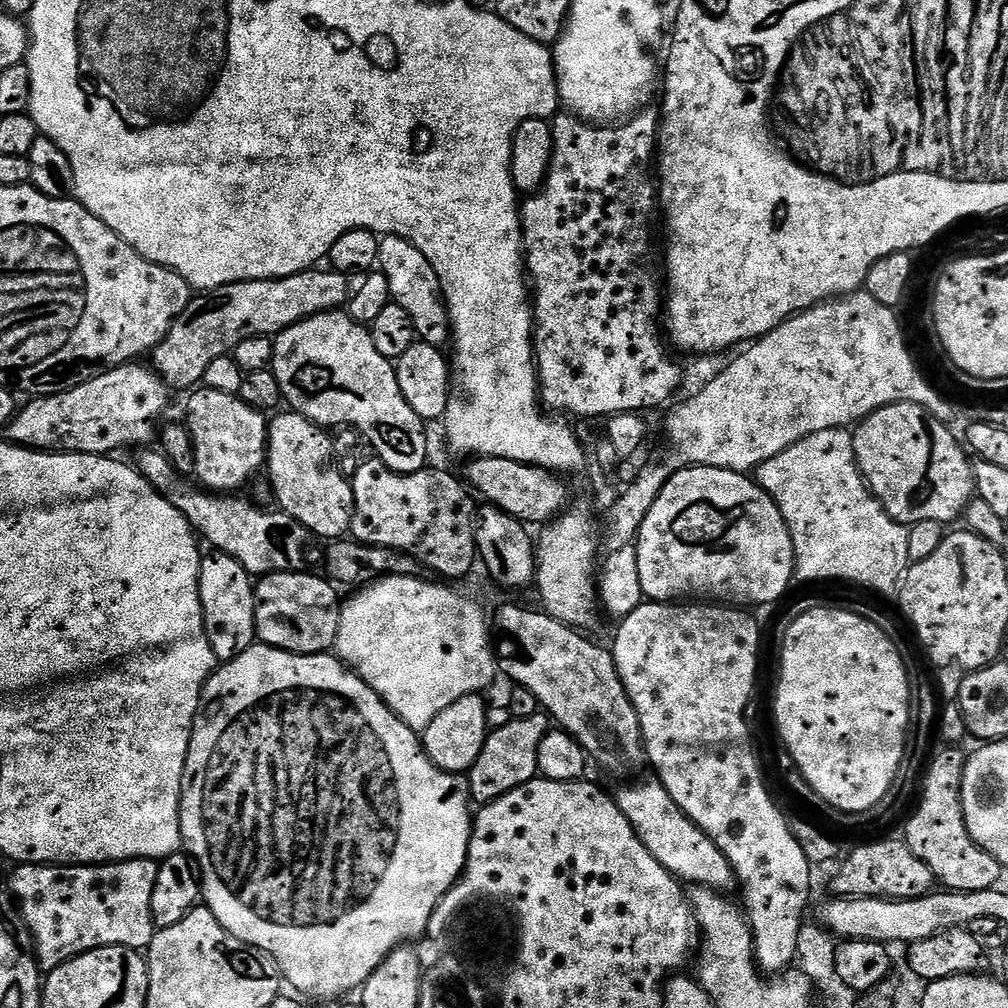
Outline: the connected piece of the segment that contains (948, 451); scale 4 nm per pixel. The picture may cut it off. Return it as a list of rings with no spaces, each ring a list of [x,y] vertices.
[[[888,404],[855,425],[852,441],[856,465],[860,467],[864,483],[872,489],[872,495],[886,509],[888,516],[898,523],[911,526],[933,520],[945,526],[951,525],[951,520],[959,521],[963,517],[966,506],[976,496],[973,461],[965,445],[956,441],[955,434],[948,427],[945,421],[934,418],[917,404]]]

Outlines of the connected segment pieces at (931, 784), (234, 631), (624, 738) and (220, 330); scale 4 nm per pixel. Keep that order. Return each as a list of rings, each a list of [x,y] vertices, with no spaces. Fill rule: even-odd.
[[[948,746],[932,760],[928,768],[928,777],[922,780],[922,791],[919,793],[920,805],[916,813],[908,820],[902,839],[908,849],[926,866],[930,866],[933,877],[940,880],[950,892],[973,892],[974,890],[990,890],[1001,882],[1002,865],[993,856],[986,854],[970,838],[970,830],[966,830],[966,818],[962,814],[960,791],[962,790],[962,774],[966,759],[965,749],[960,746]]]
[[[209,551],[200,561],[200,601],[204,611],[206,638],[214,650],[217,661],[238,658],[247,648],[257,643],[256,589],[253,577],[230,554]]]
[[[516,604],[502,605],[496,616],[494,612],[494,632],[499,637],[494,644],[499,671],[503,675],[505,672],[513,680],[513,685],[530,690],[537,705],[555,723],[557,720],[560,723],[557,725],[569,732],[595,763],[597,760],[612,776],[632,776],[640,767],[645,767],[644,735],[640,729],[638,714],[622,686],[611,651],[605,645],[603,648],[602,645],[587,640],[583,631],[558,622],[543,610],[531,612]]]
[[[309,270],[296,276],[283,276],[281,280],[243,280],[237,284],[218,286],[209,292],[193,295],[186,310],[174,322],[174,326],[166,334],[164,341],[150,353],[151,367],[168,383],[169,389],[188,388],[192,390],[203,381],[206,366],[214,362],[214,358],[235,353],[240,340],[255,336],[275,337],[285,332],[290,326],[300,324],[306,318],[317,316],[320,312],[340,310],[347,305],[350,295],[350,280],[343,272],[327,270]]]

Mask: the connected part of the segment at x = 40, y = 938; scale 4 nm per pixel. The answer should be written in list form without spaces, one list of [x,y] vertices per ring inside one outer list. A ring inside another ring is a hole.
[[[117,860],[106,864],[21,864],[12,872],[10,892],[32,932],[36,959],[45,973],[53,972],[67,960],[86,954],[95,948],[122,946],[147,949],[158,929],[152,917],[150,898],[158,878],[160,864],[155,860]]]

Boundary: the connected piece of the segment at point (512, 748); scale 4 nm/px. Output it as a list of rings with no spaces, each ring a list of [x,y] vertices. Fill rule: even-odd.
[[[544,714],[512,719],[506,726],[491,729],[482,746],[482,754],[478,754],[478,762],[474,762],[474,766],[466,773],[472,791],[471,799],[480,806],[490,804],[537,779],[540,770],[538,746],[542,746],[542,738],[546,738],[549,731],[550,720]]]

